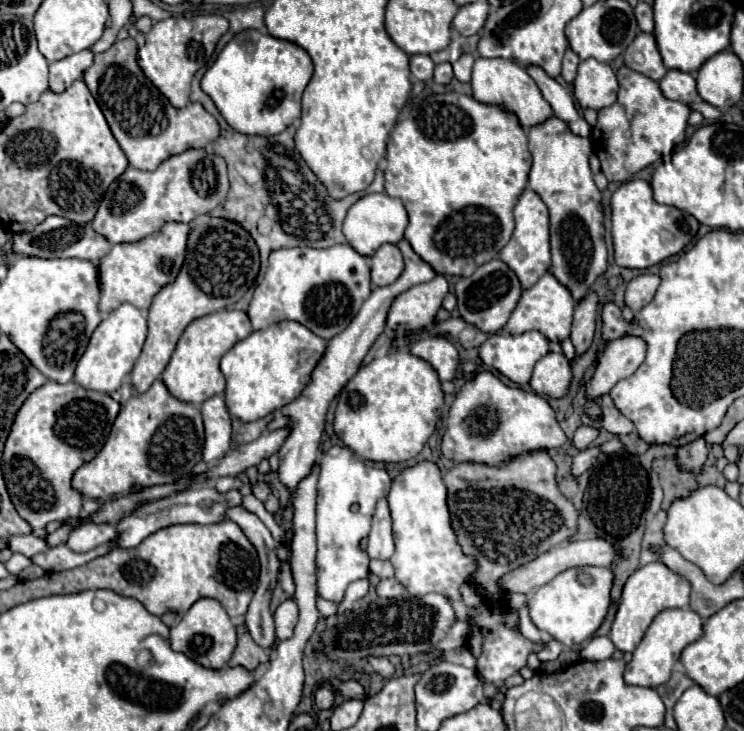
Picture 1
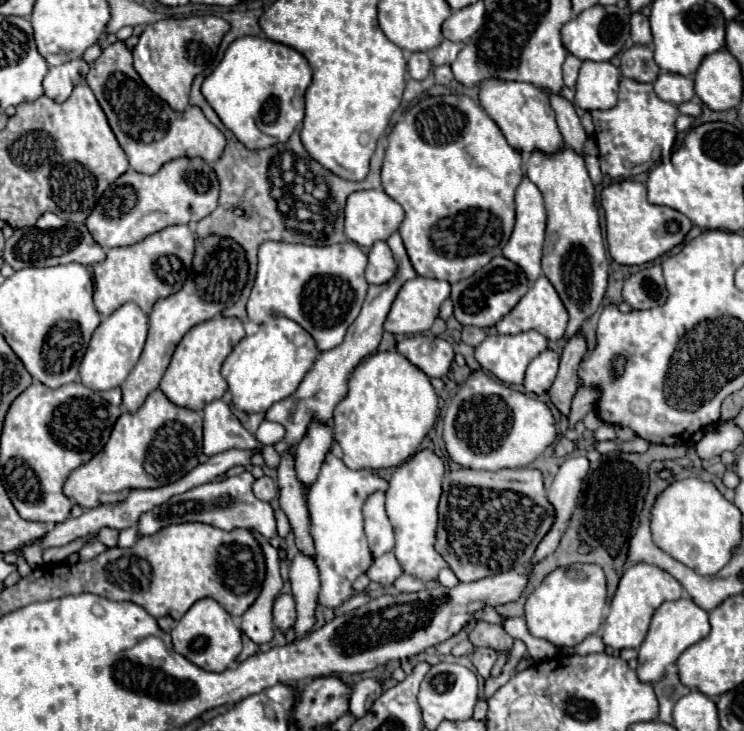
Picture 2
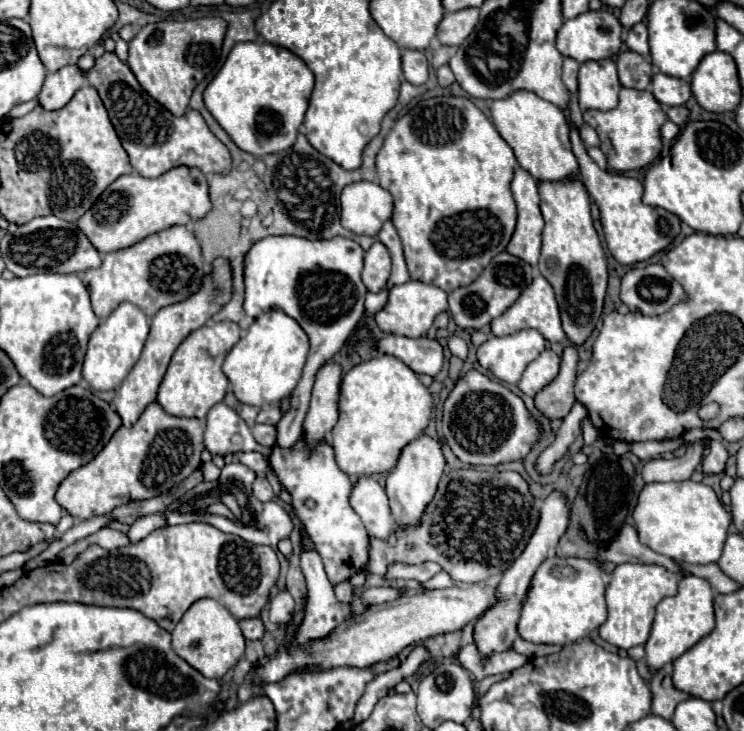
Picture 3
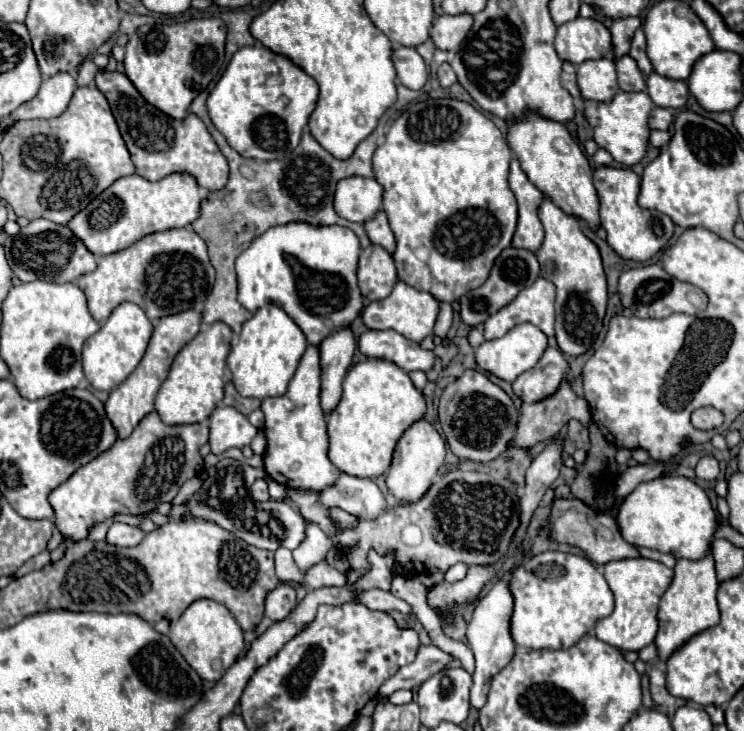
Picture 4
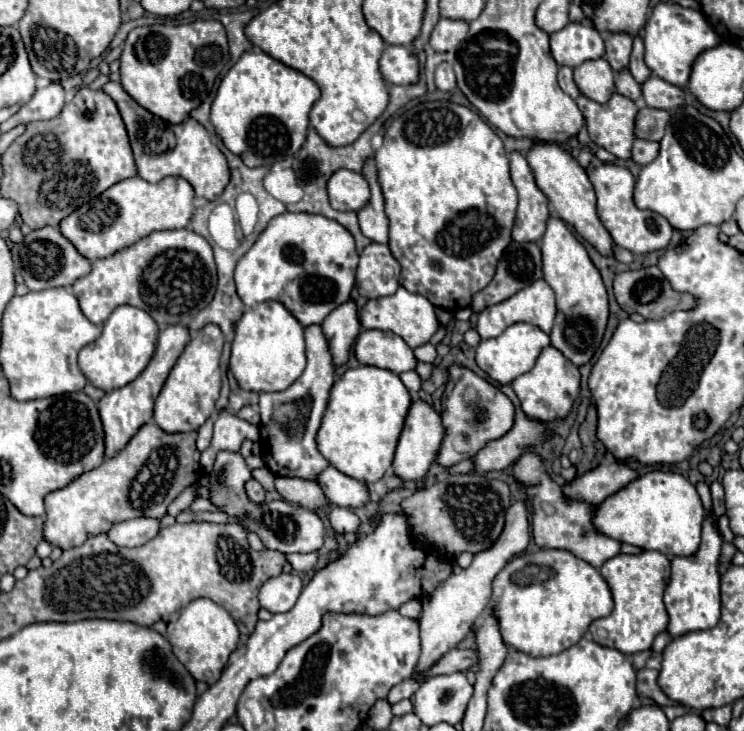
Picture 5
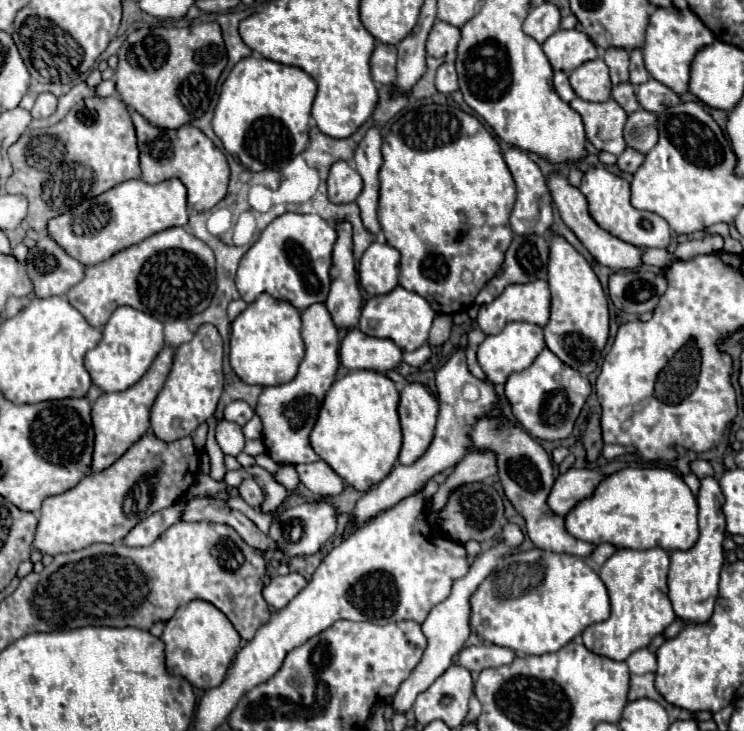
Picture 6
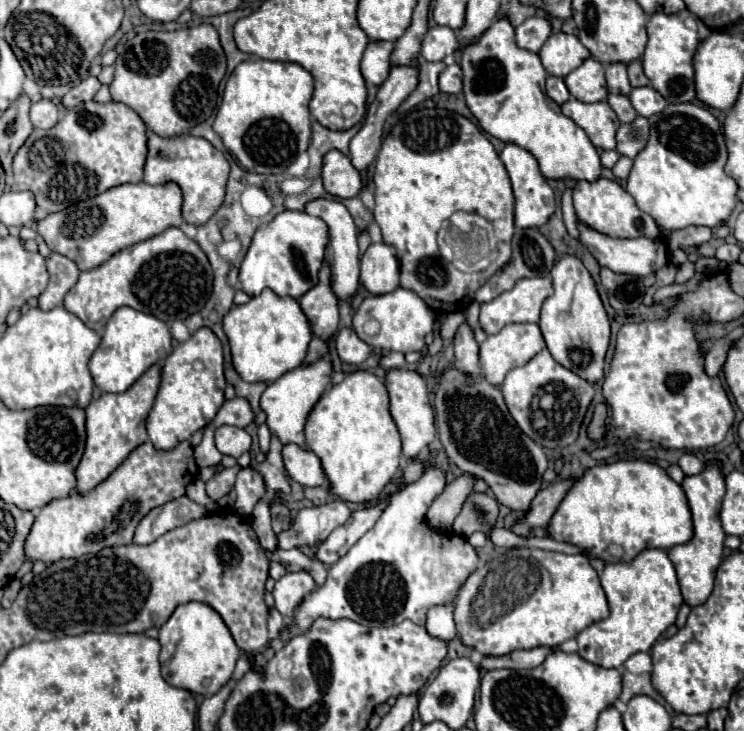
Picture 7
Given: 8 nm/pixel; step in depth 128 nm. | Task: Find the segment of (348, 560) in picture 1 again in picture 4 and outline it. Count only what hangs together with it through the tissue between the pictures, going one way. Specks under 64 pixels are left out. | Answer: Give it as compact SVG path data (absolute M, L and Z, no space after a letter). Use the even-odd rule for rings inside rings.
M308 346L300 360L300 366L290 380L286 394L278 398L262 400L262 412L266 416L266 438L268 448L264 452L264 466L272 480L294 490L324 492L334 486L340 470L328 458L328 434L326 416L320 412L320 358L318 348ZM328 508L328 514L330 514L332 522L334 522L338 528L342 528L342 530L352 530L352 528L356 528L356 524L358 524L358 518L352 516L352 514L348 514L348 512L342 510L342 508Z

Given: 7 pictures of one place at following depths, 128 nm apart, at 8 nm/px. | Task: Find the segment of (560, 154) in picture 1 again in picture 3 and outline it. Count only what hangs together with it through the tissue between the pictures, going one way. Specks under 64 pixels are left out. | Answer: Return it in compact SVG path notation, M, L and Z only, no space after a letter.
M566 178L558 182L544 180L538 182L538 192L542 200L542 216L546 220L538 270L556 292L566 336L578 346L592 334L602 314L608 286L607 257L590 216L590 196L580 178Z

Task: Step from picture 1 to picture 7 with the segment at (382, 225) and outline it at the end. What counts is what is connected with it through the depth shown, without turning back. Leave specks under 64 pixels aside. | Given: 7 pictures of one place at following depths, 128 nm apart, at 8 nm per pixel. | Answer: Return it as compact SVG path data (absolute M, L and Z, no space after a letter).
M330 150L324 156L322 180L326 192L336 198L354 198L362 188L360 174L352 166L350 158L338 150Z

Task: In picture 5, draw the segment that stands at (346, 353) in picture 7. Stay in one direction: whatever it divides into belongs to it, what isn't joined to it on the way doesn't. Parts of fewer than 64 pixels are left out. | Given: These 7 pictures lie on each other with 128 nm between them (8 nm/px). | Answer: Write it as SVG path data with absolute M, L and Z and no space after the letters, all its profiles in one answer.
M362 330L354 344L354 354L360 364L386 368L396 374L414 370L418 364L412 348L386 330Z

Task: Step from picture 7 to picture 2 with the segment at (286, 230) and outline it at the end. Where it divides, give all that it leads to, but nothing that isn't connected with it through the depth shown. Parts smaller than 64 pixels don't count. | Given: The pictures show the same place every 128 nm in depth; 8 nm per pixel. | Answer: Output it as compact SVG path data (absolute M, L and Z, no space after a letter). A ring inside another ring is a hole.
M268 242L258 250L258 272L248 300L248 318L256 324L270 314L282 314L298 322L318 344L318 350L334 348L342 342L348 326L356 320L366 298L368 282L364 280L368 258L358 244L342 242L330 246L306 246ZM282 456L282 462L278 466L278 486L280 486L280 508L286 512L290 520L290 526L296 534L298 550L304 548L304 552L312 552L314 556L314 542L310 538L308 506L304 500L300 482L296 480L292 456Z

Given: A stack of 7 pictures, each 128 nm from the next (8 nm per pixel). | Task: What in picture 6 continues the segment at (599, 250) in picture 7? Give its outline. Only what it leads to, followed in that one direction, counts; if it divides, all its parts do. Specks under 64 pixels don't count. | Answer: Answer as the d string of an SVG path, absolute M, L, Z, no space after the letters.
M548 174L548 188L550 188L550 194L552 194L552 200L564 220L564 224L578 236L578 240L588 248L588 252L604 266L612 268L612 270L624 270L624 268L638 268L642 264L642 248L636 248L612 234L608 234L604 228L600 228L596 224L596 220L590 216L588 212L588 202L586 202L586 196L580 192L578 186L572 186L568 182L568 178L564 174Z

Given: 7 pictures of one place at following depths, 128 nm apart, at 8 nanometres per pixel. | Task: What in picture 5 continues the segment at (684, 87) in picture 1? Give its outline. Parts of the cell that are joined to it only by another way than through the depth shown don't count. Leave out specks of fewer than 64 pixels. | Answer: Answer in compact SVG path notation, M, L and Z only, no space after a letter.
M650 76L642 84L642 94L650 108L672 110L672 108L678 108L684 104L684 90L658 76Z

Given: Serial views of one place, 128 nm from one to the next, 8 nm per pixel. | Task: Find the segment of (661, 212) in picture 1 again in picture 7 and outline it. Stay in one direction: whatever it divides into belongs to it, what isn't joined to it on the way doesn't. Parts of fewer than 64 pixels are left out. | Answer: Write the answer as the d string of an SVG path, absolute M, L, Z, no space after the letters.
M598 178L594 182L580 180L574 188L574 208L580 222L612 238L638 238L644 234L642 228L648 228L649 239L659 239L664 236L656 220L640 212L640 208L636 208L634 204L634 198L616 180L608 180L608 178Z

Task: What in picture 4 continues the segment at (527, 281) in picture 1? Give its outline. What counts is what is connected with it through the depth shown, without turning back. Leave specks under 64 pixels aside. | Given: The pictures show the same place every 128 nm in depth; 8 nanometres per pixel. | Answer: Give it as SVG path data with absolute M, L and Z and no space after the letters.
M516 158L510 162L508 184L518 202L518 226L512 238L512 246L536 252L544 240L542 222L538 218L538 206L544 200L544 194L528 180Z

